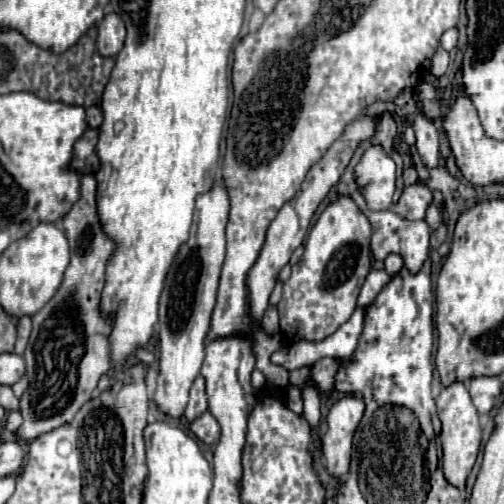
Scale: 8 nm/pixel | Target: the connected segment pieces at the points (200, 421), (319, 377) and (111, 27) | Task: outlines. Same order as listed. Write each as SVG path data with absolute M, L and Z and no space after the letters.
M210 412L200 414L198 418L194 418L190 422L190 430L196 434L196 438L204 444L216 444L220 438L220 424L216 422L216 418Z
M324 358L324 360L318 360L314 366L312 366L312 378L318 386L318 392L322 396L330 396L332 390L334 390L334 374L336 374L336 360L332 358Z
M114 12L106 14L98 22L96 48L102 56L116 56L124 46L124 38L126 38L126 28L118 14L114 14Z

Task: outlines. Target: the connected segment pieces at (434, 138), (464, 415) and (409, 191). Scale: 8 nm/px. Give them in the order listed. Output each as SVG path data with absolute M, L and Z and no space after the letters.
M418 114L414 120L414 132L416 132L416 152L426 168L436 168L440 164L440 152L438 152L438 130L426 116Z
M454 382L448 388L442 388L440 396L436 398L436 406L438 406L438 418L442 422L442 434L440 434L440 442L442 442L442 464L444 464L444 476L446 480L456 486L462 488L466 484L466 478L476 462L476 456L480 452L480 444L482 444L482 430L478 424L478 412L470 400L468 388L462 382Z
M418 182L404 188L398 204L394 204L392 210L406 220L424 220L426 210L432 204L432 200L434 200L432 190L426 184Z

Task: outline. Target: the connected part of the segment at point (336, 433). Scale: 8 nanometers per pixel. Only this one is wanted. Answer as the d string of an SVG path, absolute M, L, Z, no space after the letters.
M346 396L338 400L328 412L328 430L322 436L322 454L326 458L326 470L330 476L340 478L348 472L352 454L352 436L362 418L364 402L358 396Z

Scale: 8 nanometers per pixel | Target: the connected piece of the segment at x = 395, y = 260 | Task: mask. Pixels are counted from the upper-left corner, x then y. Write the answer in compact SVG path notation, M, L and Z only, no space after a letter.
M390 254L390 256L386 256L384 264L386 264L386 272L388 272L388 276L396 276L396 274L402 270L404 260L402 260L402 256L398 256L398 254Z

